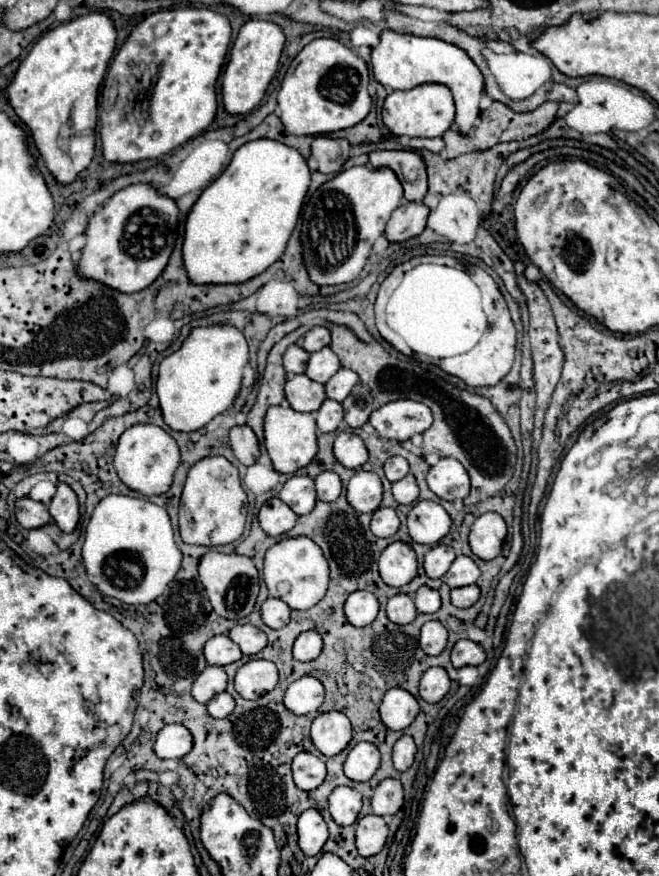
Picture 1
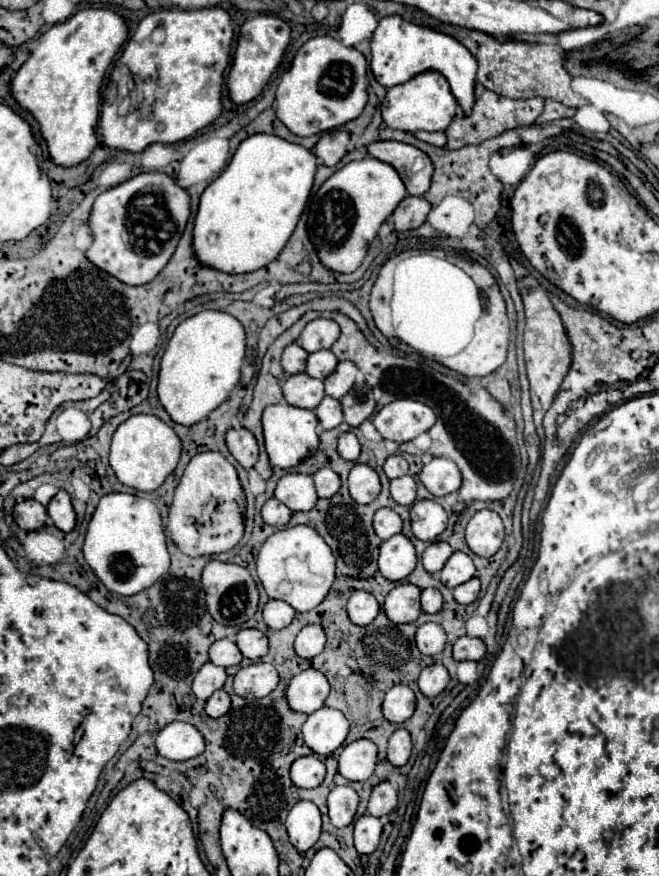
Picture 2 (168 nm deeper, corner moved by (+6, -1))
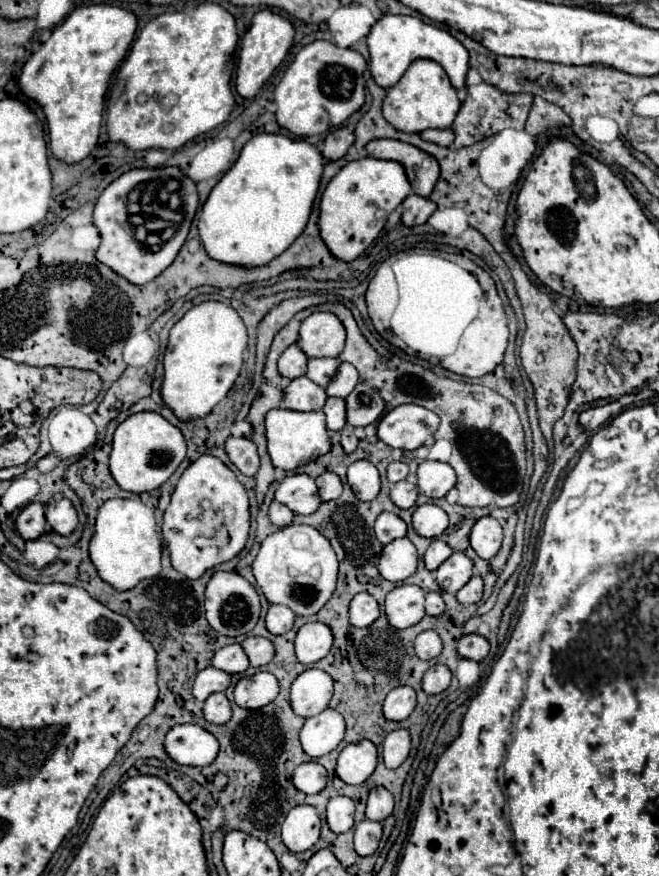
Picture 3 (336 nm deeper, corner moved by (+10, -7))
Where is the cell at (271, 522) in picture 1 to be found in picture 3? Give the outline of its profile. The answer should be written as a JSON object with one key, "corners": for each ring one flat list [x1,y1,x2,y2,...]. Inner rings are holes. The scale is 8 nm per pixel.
{"corners":[[277,501,271,503,269,519,271,519,273,525,277,525,277,527,287,527,287,525,291,525,293,515,295,515,295,513,293,513,289,507,285,507,283,503,277,503]]}

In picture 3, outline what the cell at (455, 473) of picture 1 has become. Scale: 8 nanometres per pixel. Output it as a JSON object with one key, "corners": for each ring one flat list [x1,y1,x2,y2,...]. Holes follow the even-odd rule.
{"corners":[[423,461,417,467,417,487,431,499,445,497,455,487,455,471,441,461]]}

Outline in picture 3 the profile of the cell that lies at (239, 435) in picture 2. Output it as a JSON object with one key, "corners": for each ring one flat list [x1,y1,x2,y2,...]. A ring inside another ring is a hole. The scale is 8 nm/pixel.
{"corners":[[229,437,225,443,225,451,231,459,231,463,245,473,247,477,253,477,259,469,259,455,257,455,257,447,251,439,247,437]]}

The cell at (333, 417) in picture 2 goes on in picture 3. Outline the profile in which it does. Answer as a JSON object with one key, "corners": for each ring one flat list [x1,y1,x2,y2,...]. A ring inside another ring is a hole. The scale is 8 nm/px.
{"corners":[[329,397,323,413,327,415,327,429,329,431,341,431,347,423,347,409,345,409,345,401,341,397]]}

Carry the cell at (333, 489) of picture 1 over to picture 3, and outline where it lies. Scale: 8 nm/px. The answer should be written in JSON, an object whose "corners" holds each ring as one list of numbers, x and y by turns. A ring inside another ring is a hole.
{"corners":[[323,473,317,477,317,487,319,487,319,495,323,501,331,501,337,499,343,491,341,479,335,473]]}

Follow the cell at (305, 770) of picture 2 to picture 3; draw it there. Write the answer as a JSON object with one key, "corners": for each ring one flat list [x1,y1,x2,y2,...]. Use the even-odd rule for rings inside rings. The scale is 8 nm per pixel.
{"corners":[[315,761,311,763,303,763,295,769,293,773,293,783,299,791,313,795,323,791,323,787,327,785,327,769]]}

